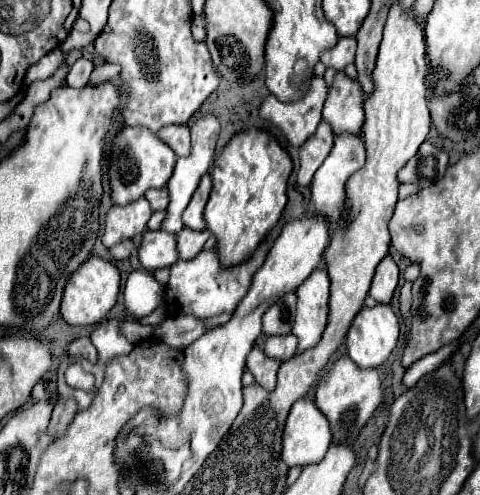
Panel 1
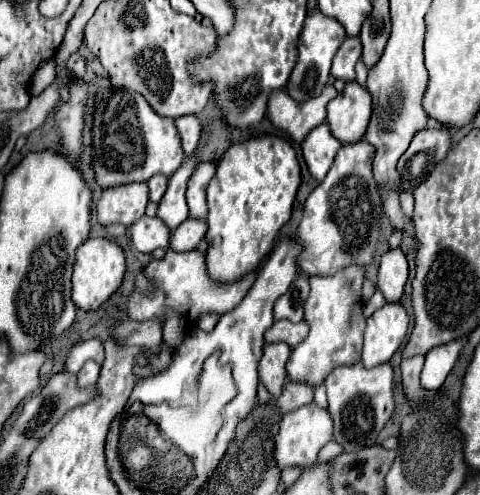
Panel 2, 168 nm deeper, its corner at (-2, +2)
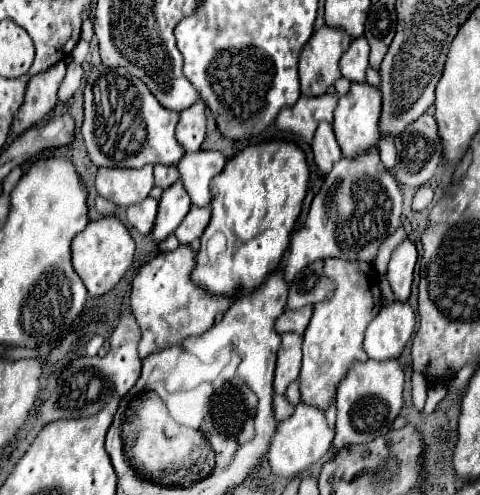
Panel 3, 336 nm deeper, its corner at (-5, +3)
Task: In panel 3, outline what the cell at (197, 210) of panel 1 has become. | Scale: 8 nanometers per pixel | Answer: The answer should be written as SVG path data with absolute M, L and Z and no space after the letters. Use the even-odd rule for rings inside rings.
M202 149L196 153L184 153L176 167L194 205L206 207L210 203L210 179L218 175L224 165L226 157L220 151Z

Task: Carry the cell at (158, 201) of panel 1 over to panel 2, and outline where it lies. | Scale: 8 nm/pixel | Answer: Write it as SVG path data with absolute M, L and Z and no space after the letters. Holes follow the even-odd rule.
M153 176L149 182L147 182L147 186L149 186L149 198L151 198L151 202L159 202L161 198L163 198L163 194L165 194L165 190L167 190L167 178L165 176Z

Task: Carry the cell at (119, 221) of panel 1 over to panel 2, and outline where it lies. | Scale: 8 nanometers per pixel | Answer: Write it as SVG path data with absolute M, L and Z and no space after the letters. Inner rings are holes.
M125 184L117 188L103 190L97 202L97 216L103 226L135 224L143 214L149 202L147 184Z

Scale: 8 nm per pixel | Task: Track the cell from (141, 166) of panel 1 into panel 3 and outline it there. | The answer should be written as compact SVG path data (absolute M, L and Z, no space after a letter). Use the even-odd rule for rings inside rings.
M98 65L90 71L84 87L82 137L88 157L96 167L142 167L146 163L176 165L184 149L174 137L178 113L168 111L140 79L126 69Z

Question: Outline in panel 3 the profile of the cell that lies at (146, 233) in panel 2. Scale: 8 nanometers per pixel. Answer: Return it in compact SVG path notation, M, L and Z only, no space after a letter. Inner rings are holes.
M148 197L136 203L134 207L128 207L128 225L136 227L144 235L150 235L154 219L156 219L156 211L158 211L158 201Z

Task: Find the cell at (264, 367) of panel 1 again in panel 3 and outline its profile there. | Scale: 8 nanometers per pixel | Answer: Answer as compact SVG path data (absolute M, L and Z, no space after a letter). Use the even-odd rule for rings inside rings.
M284 333L276 361L276 377L274 377L276 393L284 395L286 387L298 379L300 363L302 363L302 335Z

